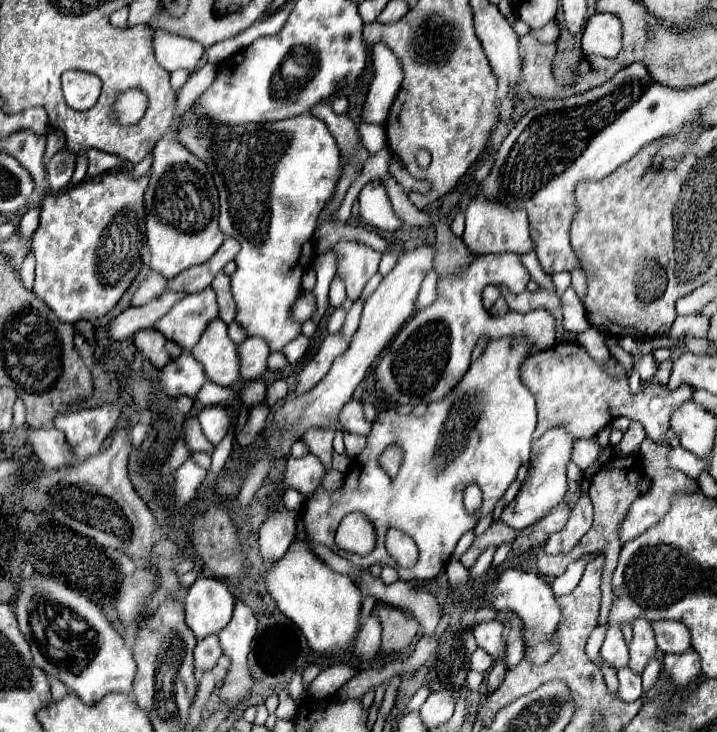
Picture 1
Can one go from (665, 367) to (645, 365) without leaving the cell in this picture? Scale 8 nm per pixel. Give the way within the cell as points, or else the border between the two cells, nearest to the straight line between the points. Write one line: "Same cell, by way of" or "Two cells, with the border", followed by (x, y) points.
Two cells, with the border (643, 382), (650, 380), (655, 375), (655, 372), (657, 372), (657, 368), (659, 367), (659, 363)

